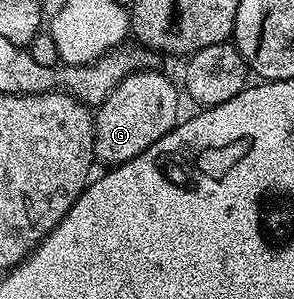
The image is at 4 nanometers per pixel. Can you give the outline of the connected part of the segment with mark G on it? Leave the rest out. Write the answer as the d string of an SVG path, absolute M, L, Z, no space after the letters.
M134 69L115 86L114 92L93 113L93 159L99 165L106 164L110 168L120 166L146 152L150 144L158 144L158 140L162 140L162 136L166 136L178 124L181 117L179 97L177 83L175 86L166 75L156 70Z

